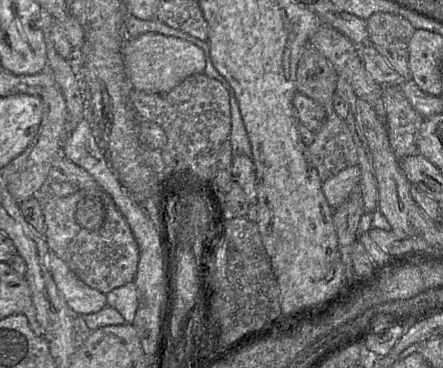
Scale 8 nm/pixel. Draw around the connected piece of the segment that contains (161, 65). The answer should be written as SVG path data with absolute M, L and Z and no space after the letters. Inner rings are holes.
M145 33L126 40L122 56L131 87L148 94L167 93L187 77L203 73L206 65L201 48L180 38L158 33Z

